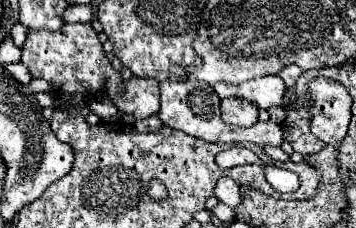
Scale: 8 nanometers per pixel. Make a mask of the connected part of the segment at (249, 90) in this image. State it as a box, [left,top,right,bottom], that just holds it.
[213,76,285,110]

